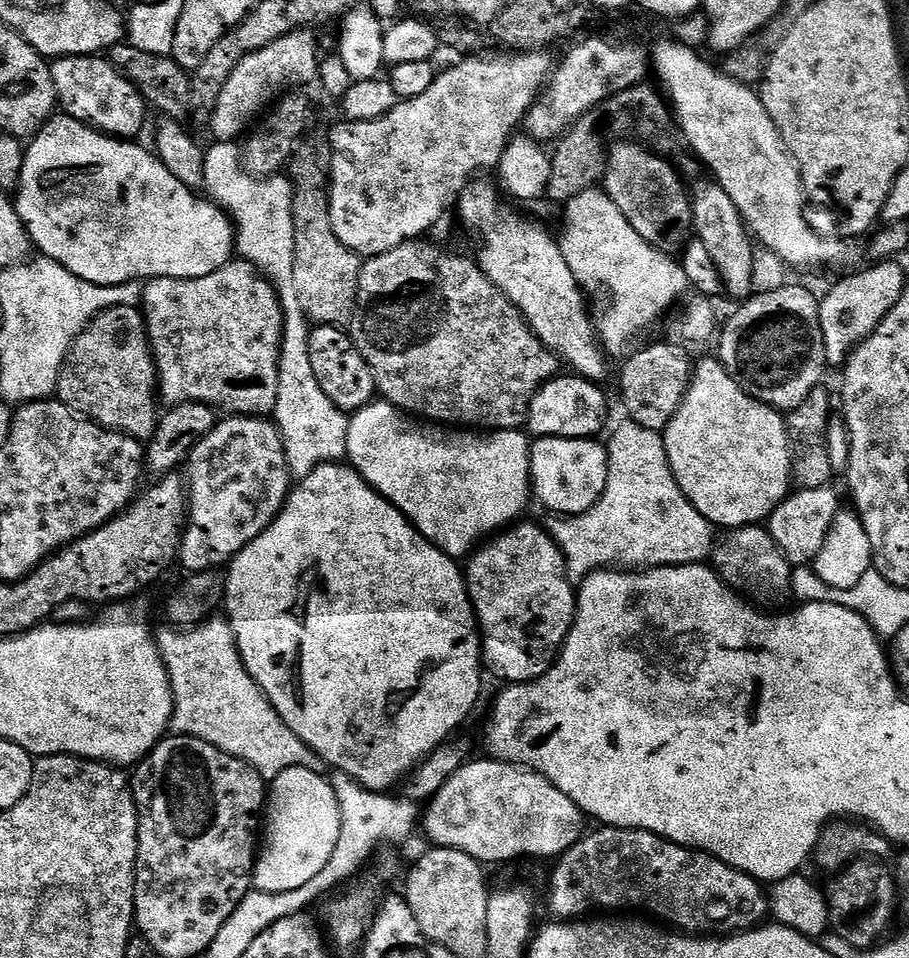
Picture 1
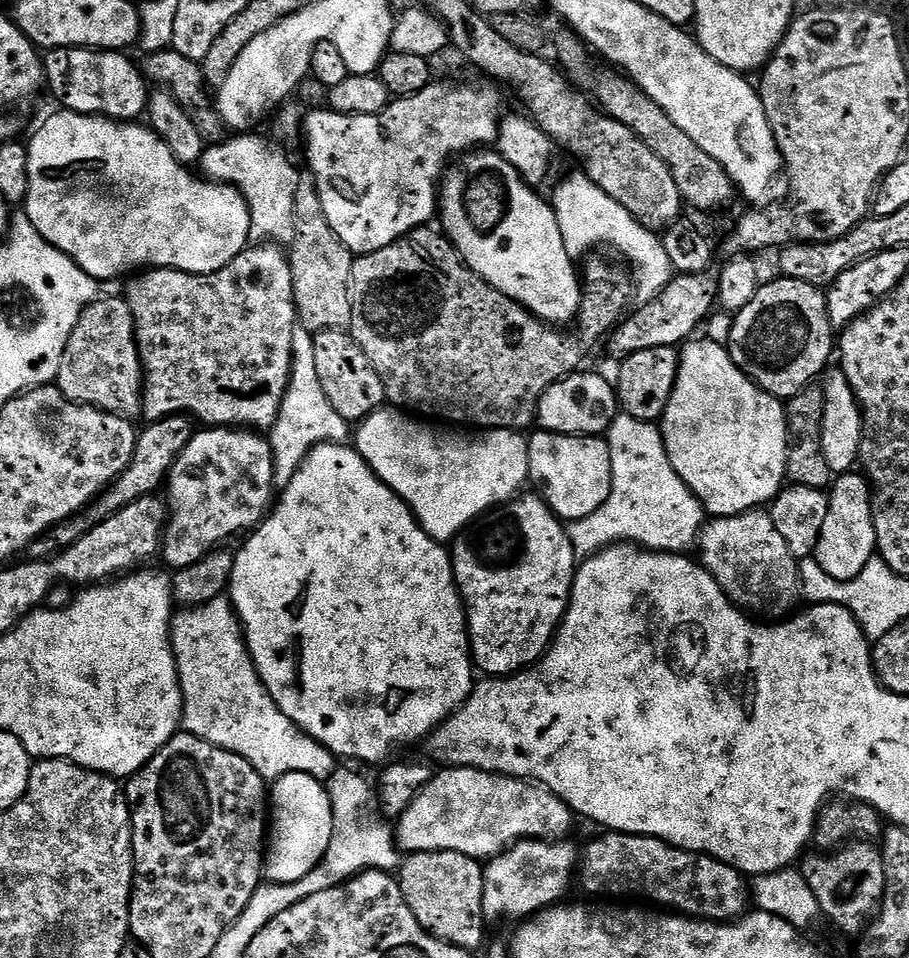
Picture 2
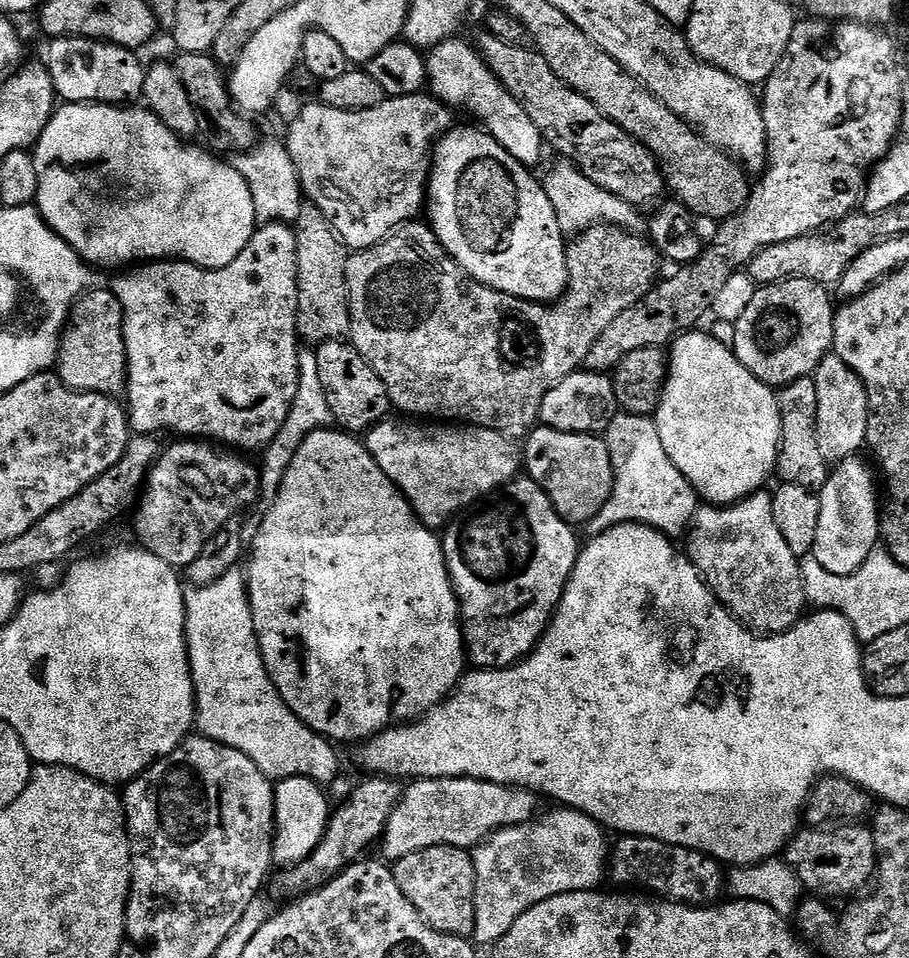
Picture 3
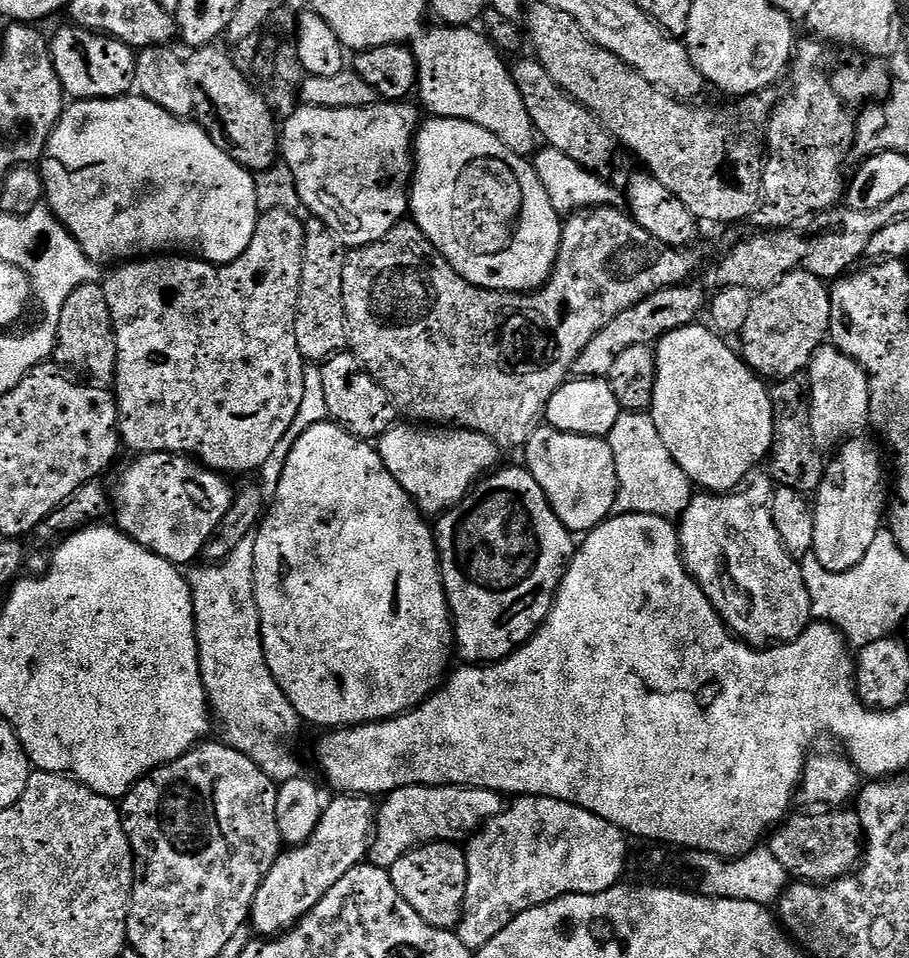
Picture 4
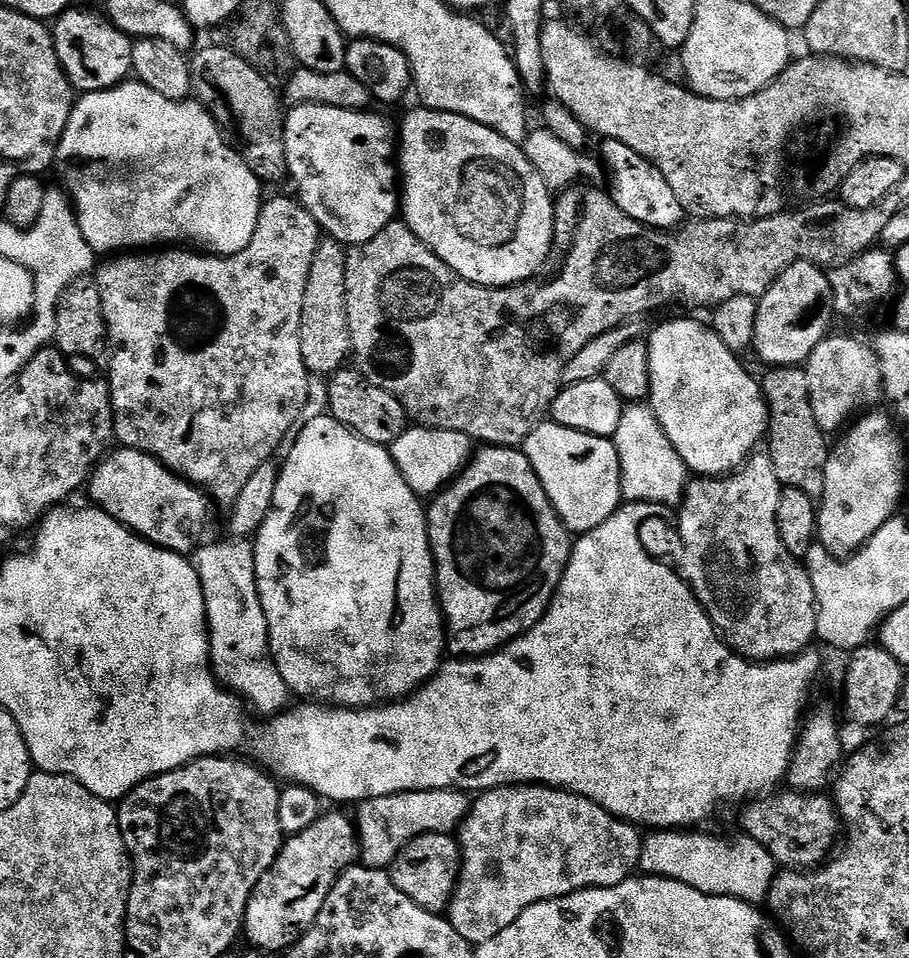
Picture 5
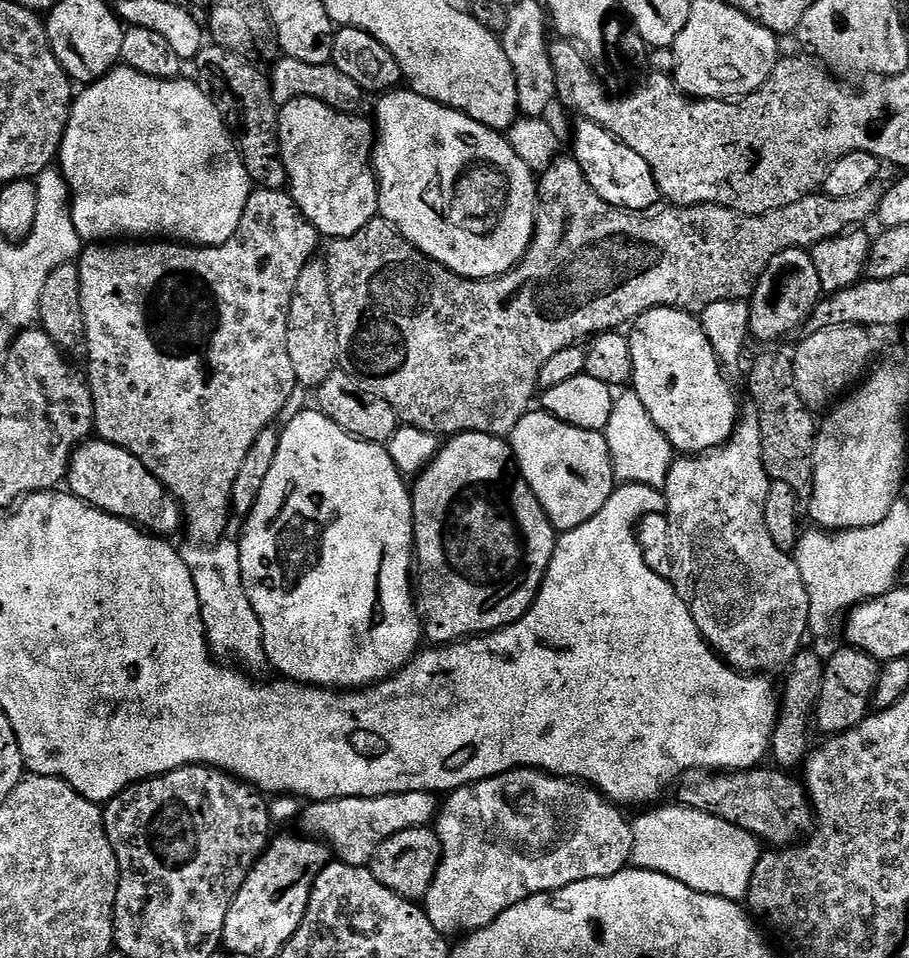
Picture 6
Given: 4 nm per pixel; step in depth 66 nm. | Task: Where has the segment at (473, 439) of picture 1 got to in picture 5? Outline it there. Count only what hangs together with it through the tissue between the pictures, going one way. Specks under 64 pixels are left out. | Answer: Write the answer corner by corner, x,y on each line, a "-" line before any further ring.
409,426
390,446
390,451
402,478
421,498
431,498
451,480
455,480
461,469
472,458
474,441
472,437
441,428

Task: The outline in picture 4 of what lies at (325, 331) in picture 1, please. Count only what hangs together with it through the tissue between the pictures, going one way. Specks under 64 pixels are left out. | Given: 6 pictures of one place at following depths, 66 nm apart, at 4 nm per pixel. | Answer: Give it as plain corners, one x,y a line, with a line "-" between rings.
351,350
337,352
329,360
323,361
320,373
329,417
352,436
357,436
360,440
376,442
391,428
396,427
398,409
394,398
361,366

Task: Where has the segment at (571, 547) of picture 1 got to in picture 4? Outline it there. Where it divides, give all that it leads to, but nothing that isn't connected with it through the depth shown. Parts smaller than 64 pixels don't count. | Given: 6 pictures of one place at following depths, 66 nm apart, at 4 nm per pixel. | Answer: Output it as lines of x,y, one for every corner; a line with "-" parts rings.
621,411
618,422
614,422
614,430
610,430
606,439
616,459
617,513
654,514
658,518
684,515
694,495
694,485
682,466
674,462
670,450
666,450
666,442
662,442
662,437
658,435
658,426
654,426
651,415

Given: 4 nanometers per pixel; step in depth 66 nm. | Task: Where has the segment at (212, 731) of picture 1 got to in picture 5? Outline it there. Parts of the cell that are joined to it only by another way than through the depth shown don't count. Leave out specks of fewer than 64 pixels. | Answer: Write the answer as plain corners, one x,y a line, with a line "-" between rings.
225,539
218,541
217,544
201,543
190,556
200,579
202,607
204,617
208,619
208,655
216,679
251,707
253,704
264,718
271,718
289,707
290,693
282,674
278,674
278,666
272,660
271,652
268,651
266,614
262,610
256,585
256,550
251,539

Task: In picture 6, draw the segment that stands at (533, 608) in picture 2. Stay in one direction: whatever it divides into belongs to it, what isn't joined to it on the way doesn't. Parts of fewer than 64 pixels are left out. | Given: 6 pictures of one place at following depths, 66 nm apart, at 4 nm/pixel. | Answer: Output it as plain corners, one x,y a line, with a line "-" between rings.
459,432
451,437
437,452
435,459
419,473
417,484
412,488
412,505
416,514
416,546
418,555
418,600
422,605
422,616
426,621
425,635
433,645
443,646
454,644
465,638
475,638
486,632
497,632
500,628
518,622
529,612
544,585
550,562
556,553
558,529
548,516
548,511
534,494
523,472
520,471
512,451
512,445
507,439
491,436
485,432

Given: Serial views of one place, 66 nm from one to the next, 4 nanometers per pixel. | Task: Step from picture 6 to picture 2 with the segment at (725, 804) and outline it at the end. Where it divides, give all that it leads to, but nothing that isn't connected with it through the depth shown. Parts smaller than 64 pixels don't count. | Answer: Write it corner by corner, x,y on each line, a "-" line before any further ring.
853,842
827,854
805,855
802,871
814,898
818,898
823,919
829,920
840,932
859,938
872,923
888,885
884,853
875,843

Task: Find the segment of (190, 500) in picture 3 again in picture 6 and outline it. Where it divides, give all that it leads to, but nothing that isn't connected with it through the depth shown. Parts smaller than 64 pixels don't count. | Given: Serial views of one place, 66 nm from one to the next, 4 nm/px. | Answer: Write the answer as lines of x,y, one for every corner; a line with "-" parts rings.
89,438
72,453
66,477
67,491
94,508
109,512
161,538
181,531
186,517
182,505
168,487
149,470
136,455
117,444

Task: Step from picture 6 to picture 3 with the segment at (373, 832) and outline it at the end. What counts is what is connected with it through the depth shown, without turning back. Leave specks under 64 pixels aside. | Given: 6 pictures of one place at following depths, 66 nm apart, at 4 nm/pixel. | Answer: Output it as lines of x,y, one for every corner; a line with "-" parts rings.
442,778
441,780
414,780
403,789
394,814
390,814
382,837
383,859
395,862
418,850
434,846
454,846
475,849
500,828
529,824
537,819
537,793
511,784
495,784
485,780

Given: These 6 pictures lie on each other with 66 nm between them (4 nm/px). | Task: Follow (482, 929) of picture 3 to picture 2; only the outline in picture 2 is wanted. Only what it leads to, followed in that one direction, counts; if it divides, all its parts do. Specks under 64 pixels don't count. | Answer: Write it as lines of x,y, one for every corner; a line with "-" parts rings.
571,839
563,840
521,840
513,848
494,856
483,865
484,885
482,886
482,906
485,921
516,920
531,918
545,908
559,905
565,899
564,891
574,884
581,853
571,844

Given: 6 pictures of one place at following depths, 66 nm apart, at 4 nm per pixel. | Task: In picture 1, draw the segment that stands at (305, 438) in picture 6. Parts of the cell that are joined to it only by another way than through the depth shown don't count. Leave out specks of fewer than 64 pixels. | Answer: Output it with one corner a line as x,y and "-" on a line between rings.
344,462
329,463
318,465
318,467
309,474
304,480
299,481
289,491
288,498
284,502
284,509
276,516
275,522
268,527
262,534
258,534
258,538
254,538
254,542
250,542
242,549
237,556
232,557
226,568
226,579
224,582
224,593
222,604
228,607
226,619
232,625
234,634
236,635
236,645
240,651
242,662
246,666
246,670
254,678
254,682
264,692
267,698
274,706
274,710
282,718
282,722
286,722
286,726
290,726
290,730
294,730
294,734
298,734
298,738
302,738
302,742
306,742
310,746
310,750
315,752
329,769
336,772
344,772
357,784
362,785
367,792
387,792
391,793
392,788
401,783
405,778
412,775
416,771
416,767
427,759
432,752
441,747
449,739
451,732
456,732
468,720
468,715
476,708
476,703
480,700
480,691
484,688
484,676
482,671
482,641
480,638
480,625
476,623
476,612
472,608
472,599
468,597
468,581
465,573
462,571
453,557
445,554
441,548
436,548
416,529
409,520
404,517
399,510
390,503
385,496
380,496
377,492
360,477
359,472
355,468

